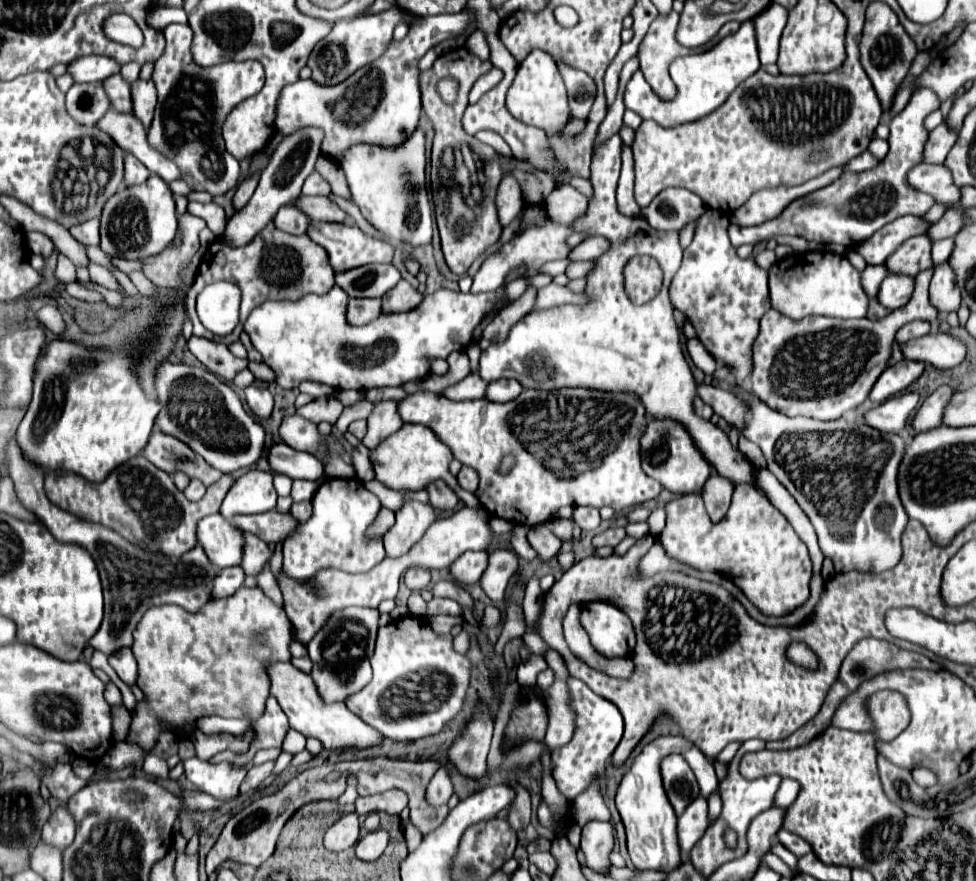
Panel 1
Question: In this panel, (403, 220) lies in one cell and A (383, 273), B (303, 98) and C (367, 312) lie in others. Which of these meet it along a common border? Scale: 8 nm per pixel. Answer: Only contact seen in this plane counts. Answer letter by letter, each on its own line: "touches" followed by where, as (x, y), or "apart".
A: apart
B: touches (377, 145)
C: apart

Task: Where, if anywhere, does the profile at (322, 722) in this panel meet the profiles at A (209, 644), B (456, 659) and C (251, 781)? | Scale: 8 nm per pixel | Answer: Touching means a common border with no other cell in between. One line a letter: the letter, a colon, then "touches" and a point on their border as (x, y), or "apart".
A: touches (267, 672)
B: touches (363, 721)
C: apart

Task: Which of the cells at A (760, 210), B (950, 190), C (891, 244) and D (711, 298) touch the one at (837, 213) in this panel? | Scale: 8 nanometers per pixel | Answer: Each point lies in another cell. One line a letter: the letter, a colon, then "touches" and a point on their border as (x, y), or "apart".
A: touches (787, 205)
B: touches (917, 189)
C: touches (886, 224)
D: touches (729, 237)

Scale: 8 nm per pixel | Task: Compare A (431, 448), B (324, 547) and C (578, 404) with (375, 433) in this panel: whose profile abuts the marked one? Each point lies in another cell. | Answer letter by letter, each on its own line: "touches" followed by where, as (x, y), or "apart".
A: touches (388, 435)
B: apart
C: touches (400, 417)

